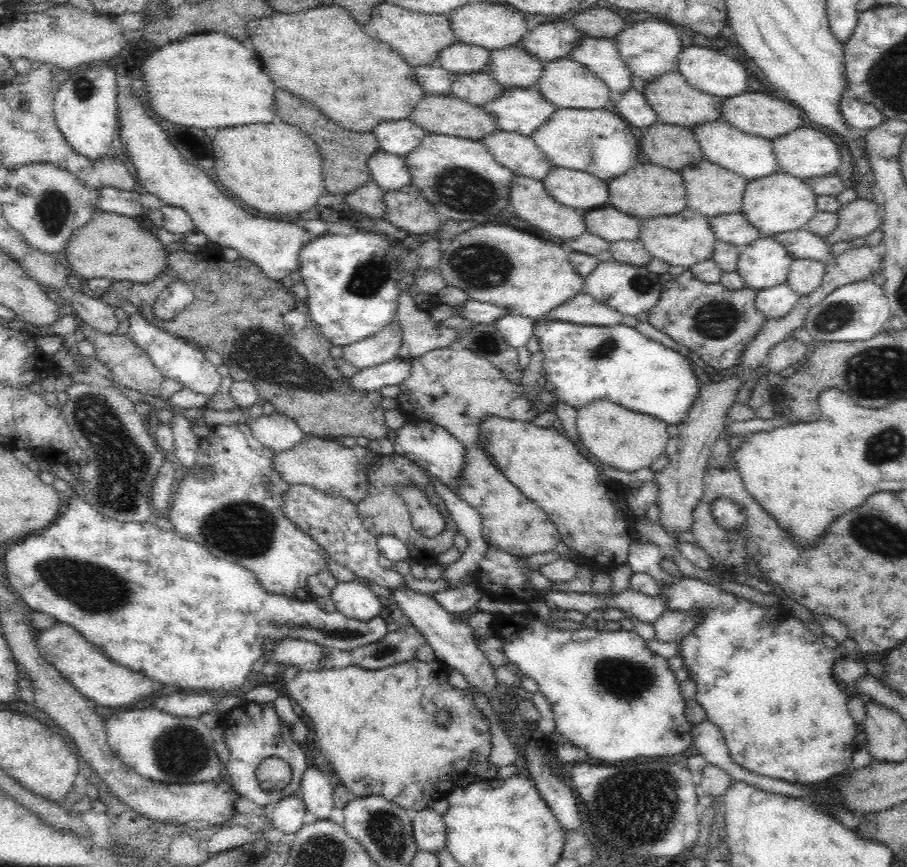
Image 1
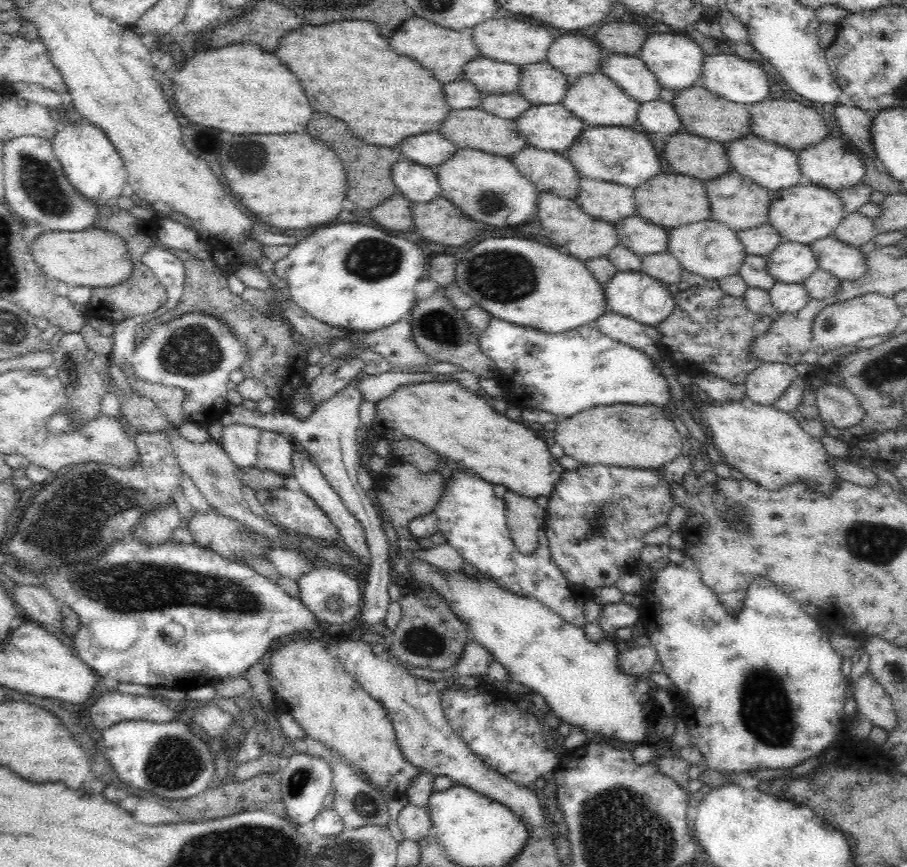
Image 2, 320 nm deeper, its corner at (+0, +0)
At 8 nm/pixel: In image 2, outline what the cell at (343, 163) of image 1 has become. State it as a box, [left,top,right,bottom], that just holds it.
[308,112,402,211]

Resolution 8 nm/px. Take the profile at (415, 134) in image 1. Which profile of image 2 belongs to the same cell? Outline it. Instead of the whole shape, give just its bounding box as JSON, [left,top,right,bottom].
[398,131,459,168]

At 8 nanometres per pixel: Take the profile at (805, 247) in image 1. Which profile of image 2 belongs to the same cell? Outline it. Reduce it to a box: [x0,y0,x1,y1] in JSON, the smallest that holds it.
[809,235,867,282]

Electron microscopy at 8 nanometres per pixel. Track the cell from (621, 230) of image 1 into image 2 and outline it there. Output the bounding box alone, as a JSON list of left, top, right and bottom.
[613,214,669,257]

